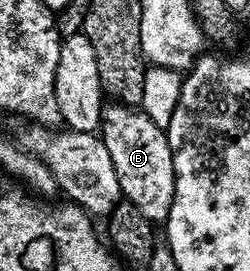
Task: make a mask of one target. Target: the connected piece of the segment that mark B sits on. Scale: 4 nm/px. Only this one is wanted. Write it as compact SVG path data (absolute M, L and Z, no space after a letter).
M113 101L102 110L99 134L107 145L107 153L111 153L111 165L115 165L122 196L152 224L164 224L171 213L171 201L175 197L174 152L166 128L155 125L142 110Z

